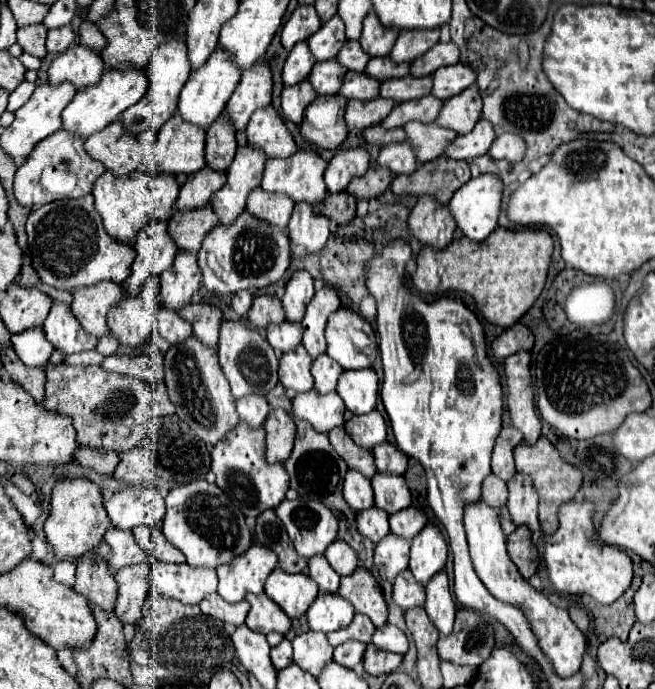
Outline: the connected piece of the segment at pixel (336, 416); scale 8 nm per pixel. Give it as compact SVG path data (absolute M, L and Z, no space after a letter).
M315 389L307 393L299 393L293 399L293 415L313 425L319 433L329 433L335 427L343 427L345 405L337 393L327 393L327 397L319 397Z

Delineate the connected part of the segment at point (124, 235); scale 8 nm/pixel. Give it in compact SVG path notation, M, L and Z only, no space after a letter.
M137 171L127 177L111 177L111 173L103 173L93 187L95 209L99 211L105 231L119 243L131 245L139 231L151 221L161 219L169 221L173 215L173 207L179 195L179 185L175 177L147 177L147 173Z

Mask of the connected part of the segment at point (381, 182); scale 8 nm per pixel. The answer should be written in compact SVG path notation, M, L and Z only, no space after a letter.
M369 169L365 177L359 177L359 181L353 181L347 187L347 193L351 193L357 201L361 199L371 201L371 199L381 197L387 191L391 179L393 175L387 169Z

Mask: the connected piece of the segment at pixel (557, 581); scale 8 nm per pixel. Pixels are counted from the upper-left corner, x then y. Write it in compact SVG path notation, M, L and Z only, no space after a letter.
M569 501L559 509L559 529L549 537L543 559L551 585L565 595L589 595L601 605L617 601L633 579L633 565L625 551L603 545L593 529L593 505L587 501Z

